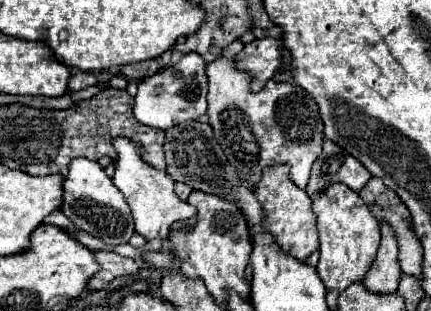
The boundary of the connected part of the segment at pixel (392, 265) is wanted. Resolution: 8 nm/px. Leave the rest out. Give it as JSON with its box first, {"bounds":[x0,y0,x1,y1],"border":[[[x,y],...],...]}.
{"bounds":[363,220,403,294],"border":[[[381,220],[381,244],[363,282],[371,292],[389,294],[397,290],[401,274],[403,272],[399,266],[399,244],[395,232],[387,220]]]}

